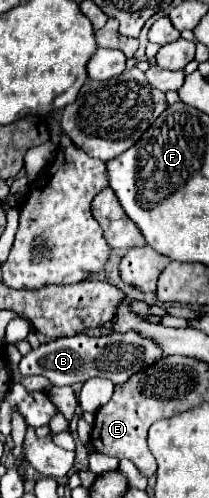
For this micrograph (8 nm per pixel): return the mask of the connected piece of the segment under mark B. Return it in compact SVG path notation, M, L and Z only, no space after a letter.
M126 332L126 334L108 334L108 336L90 336L90 334L80 334L80 336L66 336L66 338L56 338L50 340L48 344L42 344L40 348L32 350L30 354L22 356L20 360L20 372L24 376L28 374L40 374L52 382L52 386L72 386L72 384L84 384L86 380L94 376L102 376L112 380L114 384L126 382L134 372L140 372L144 366L156 362L162 358L162 350L138 336L136 332Z

